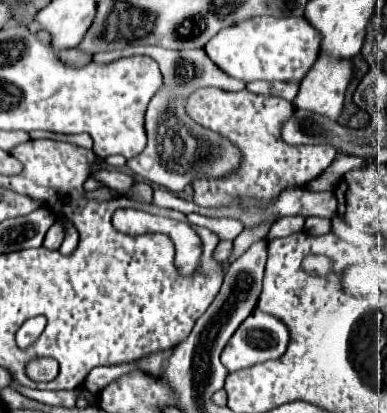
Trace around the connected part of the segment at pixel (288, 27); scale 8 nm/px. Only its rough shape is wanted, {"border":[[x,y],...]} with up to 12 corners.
{"border":[[253,17],[205,51],[247,83],[301,81],[321,35],[305,17]]}

